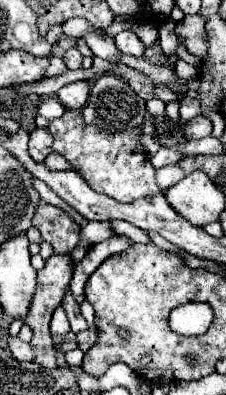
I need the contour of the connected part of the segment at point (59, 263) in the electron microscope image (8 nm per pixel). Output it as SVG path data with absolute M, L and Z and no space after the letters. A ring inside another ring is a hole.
M53 254L45 268L39 270L37 274L37 290L35 290L35 296L33 296L33 302L31 302L31 308L25 316L25 324L31 326L33 330L33 342L31 342L31 348L35 352L35 362L43 368L55 368L57 362L55 362L55 348L53 348L53 342L51 342L51 332L49 332L49 322L51 322L51 314L57 306L61 306L67 290L69 290L69 282L71 282L71 276L73 276L73 260L69 254Z

